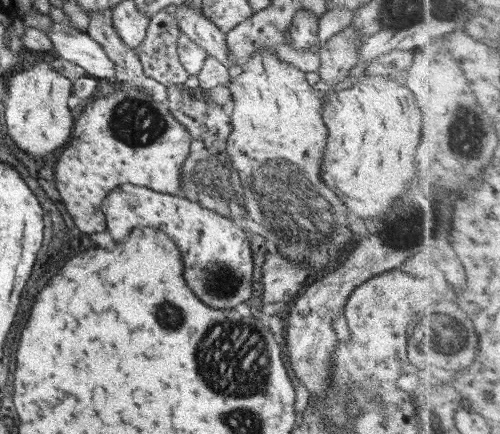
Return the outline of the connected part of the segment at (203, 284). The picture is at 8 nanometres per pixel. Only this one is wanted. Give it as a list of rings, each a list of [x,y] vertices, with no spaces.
[[[120,185],[108,193],[101,210],[104,212],[107,230],[114,239],[122,239],[122,233],[130,233],[135,227],[153,227],[163,231],[179,247],[183,257],[183,273],[192,293],[206,305],[214,309],[233,309],[244,303],[252,295],[252,251],[246,232],[232,222],[232,219],[220,217],[216,212],[178,195],[163,194],[139,185]]]

